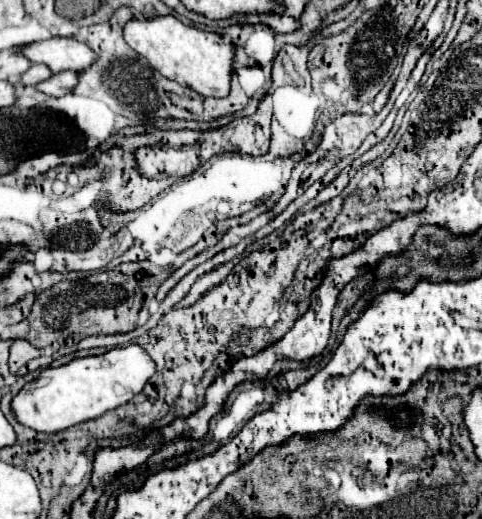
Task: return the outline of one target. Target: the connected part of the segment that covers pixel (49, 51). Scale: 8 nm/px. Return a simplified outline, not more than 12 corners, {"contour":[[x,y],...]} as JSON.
{"contour":[[49,38],[27,44],[35,64],[83,72],[95,52],[75,38]]}

